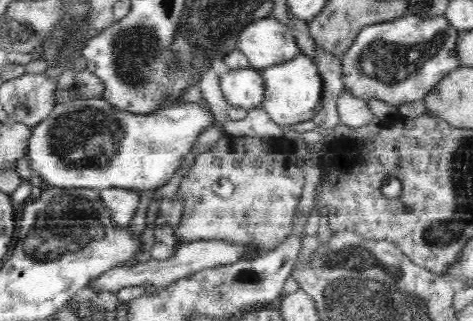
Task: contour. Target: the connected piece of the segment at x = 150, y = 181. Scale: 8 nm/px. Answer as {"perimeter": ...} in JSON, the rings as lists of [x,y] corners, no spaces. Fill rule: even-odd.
{"perimeter":[[[91,98],[55,105],[54,110],[34,126],[28,157],[32,171],[40,176],[45,186],[57,188],[124,188],[144,191],[166,185],[179,169],[185,155],[190,153],[196,139],[214,121],[209,107],[190,103],[172,105],[150,116],[134,116],[117,112],[102,99]]]}

